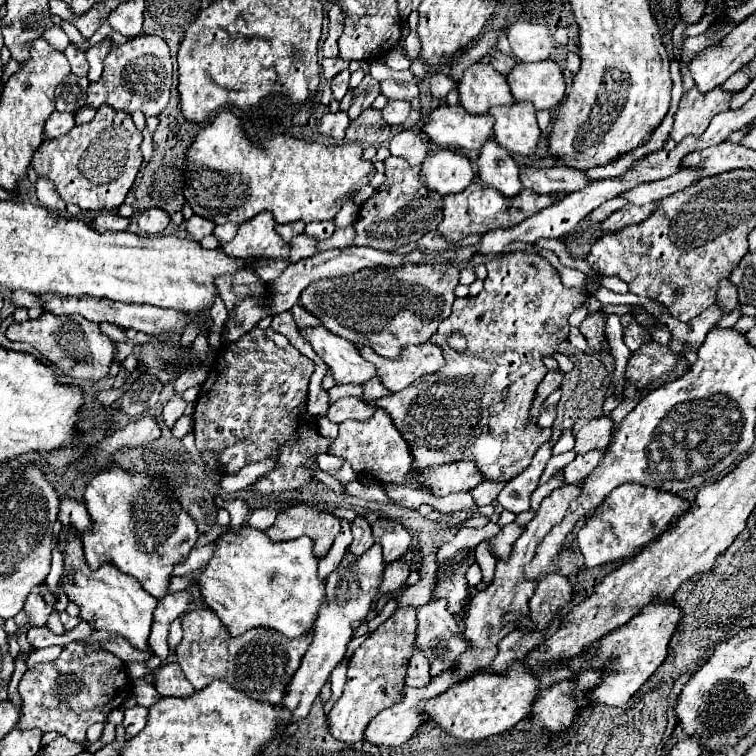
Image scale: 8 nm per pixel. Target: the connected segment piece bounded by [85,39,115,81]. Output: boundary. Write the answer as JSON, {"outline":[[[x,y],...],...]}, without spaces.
{"outline":[[[103,39],[101,43],[97,43],[97,45],[93,45],[91,49],[87,49],[87,61],[89,61],[89,75],[87,75],[87,79],[89,81],[95,81],[95,79],[99,79],[99,75],[101,75],[101,71],[103,71],[103,59],[109,55],[109,51],[113,49],[115,45],[111,43],[111,39]]]}

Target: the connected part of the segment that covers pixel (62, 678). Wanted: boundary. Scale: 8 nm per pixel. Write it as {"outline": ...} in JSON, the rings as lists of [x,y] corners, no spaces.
{"outline":[[[81,641],[69,643],[57,661],[27,669],[21,683],[25,683],[25,691],[21,691],[23,711],[19,725],[23,729],[39,727],[45,733],[57,731],[71,741],[85,743],[85,749],[91,753],[99,747],[87,747],[87,727],[105,721],[113,709],[123,705],[133,689],[125,663],[119,657],[109,651],[87,651]]]}

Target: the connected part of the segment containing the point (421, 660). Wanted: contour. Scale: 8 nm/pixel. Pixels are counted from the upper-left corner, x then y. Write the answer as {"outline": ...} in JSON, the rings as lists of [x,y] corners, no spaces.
{"outline":[[[415,647],[409,667],[407,667],[405,683],[409,687],[423,687],[429,683],[429,679],[431,679],[431,675],[429,675],[429,661],[425,657],[425,651],[421,647]]]}

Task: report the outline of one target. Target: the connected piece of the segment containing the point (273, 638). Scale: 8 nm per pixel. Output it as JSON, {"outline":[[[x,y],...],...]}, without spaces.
{"outline":[[[197,609],[183,615],[183,641],[175,649],[177,663],[195,689],[203,689],[215,679],[231,683],[237,691],[243,691],[251,699],[269,701],[279,705],[285,697],[285,689],[301,665],[301,659],[311,643],[311,633],[303,639],[279,639],[277,631],[259,627],[241,637],[231,637],[227,625],[211,609]]]}

